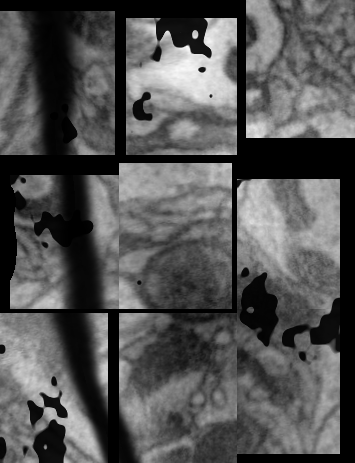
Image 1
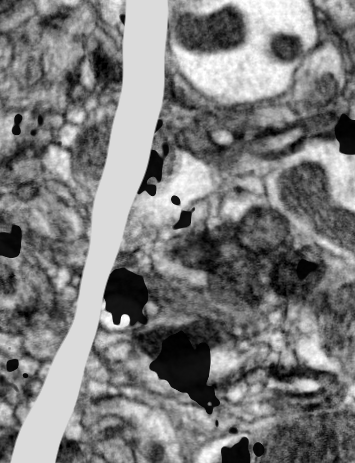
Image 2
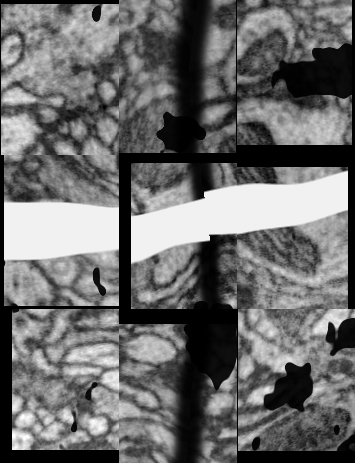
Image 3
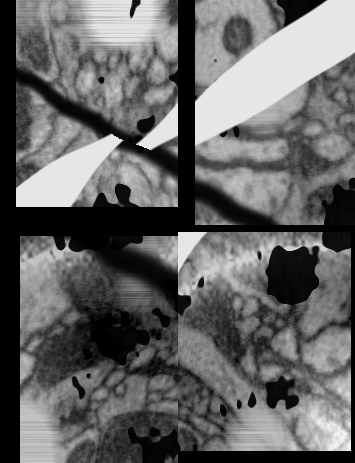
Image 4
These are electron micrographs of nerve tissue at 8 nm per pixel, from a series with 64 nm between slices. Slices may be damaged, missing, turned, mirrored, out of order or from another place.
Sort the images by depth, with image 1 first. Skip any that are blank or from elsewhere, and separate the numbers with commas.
1, 4, 2, 3

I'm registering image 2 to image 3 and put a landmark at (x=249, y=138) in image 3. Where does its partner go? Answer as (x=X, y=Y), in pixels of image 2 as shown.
(x=307, y=178)

